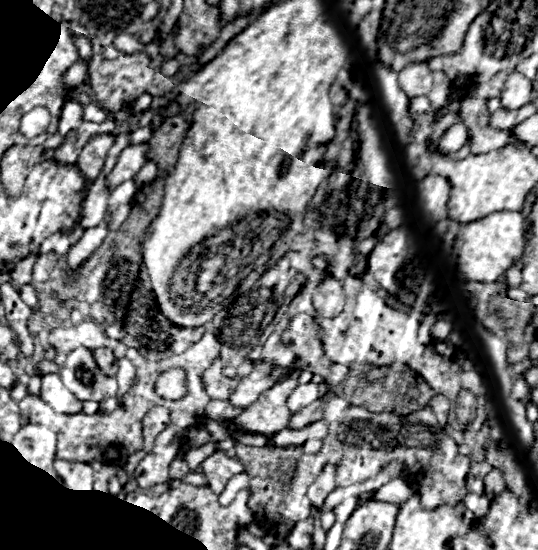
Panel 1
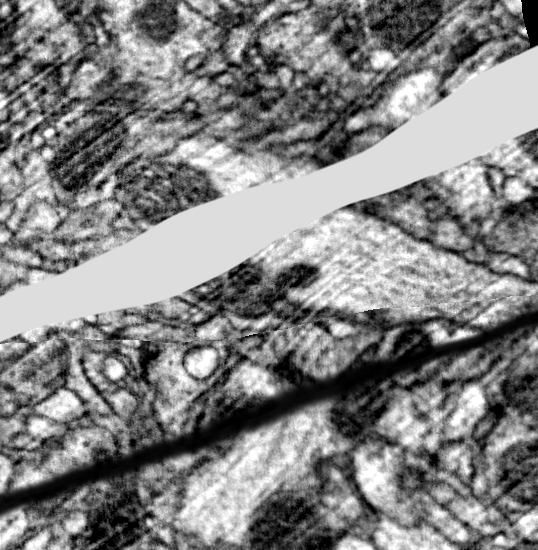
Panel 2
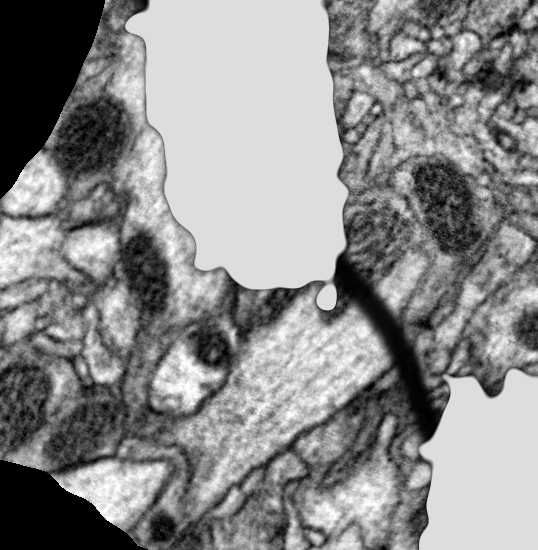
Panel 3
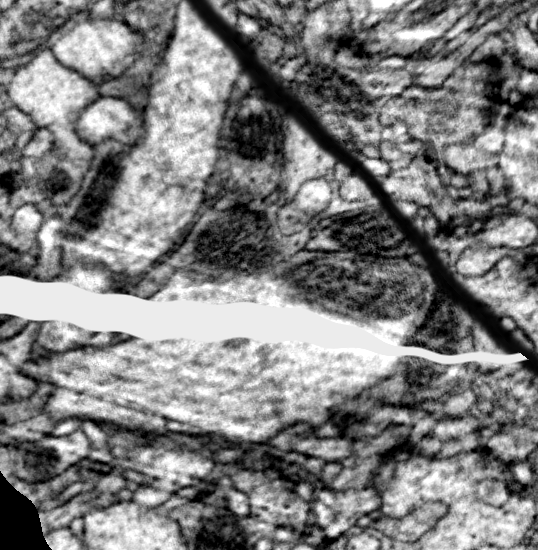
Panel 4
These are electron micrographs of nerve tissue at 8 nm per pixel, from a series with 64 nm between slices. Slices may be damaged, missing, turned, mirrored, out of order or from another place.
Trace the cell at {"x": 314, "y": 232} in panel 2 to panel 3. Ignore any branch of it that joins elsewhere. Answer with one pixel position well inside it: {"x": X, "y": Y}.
{"x": 342, "y": 330}

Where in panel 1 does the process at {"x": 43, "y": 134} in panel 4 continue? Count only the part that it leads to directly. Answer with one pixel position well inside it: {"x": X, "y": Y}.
{"x": 455, "y": 138}

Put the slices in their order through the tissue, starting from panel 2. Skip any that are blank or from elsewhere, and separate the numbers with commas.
2, 3, 1, 4

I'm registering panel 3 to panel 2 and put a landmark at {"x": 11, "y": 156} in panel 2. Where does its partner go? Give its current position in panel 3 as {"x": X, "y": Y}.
{"x": 479, "y": 135}

